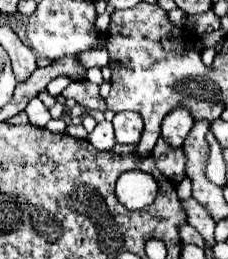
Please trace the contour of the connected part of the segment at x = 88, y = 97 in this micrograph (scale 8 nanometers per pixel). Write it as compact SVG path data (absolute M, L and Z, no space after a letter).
M73 81L67 85L67 89L63 91L65 99L75 99L77 103L89 107L89 109L97 109L97 111L105 111L105 101L99 95L99 87L89 83L89 81Z

